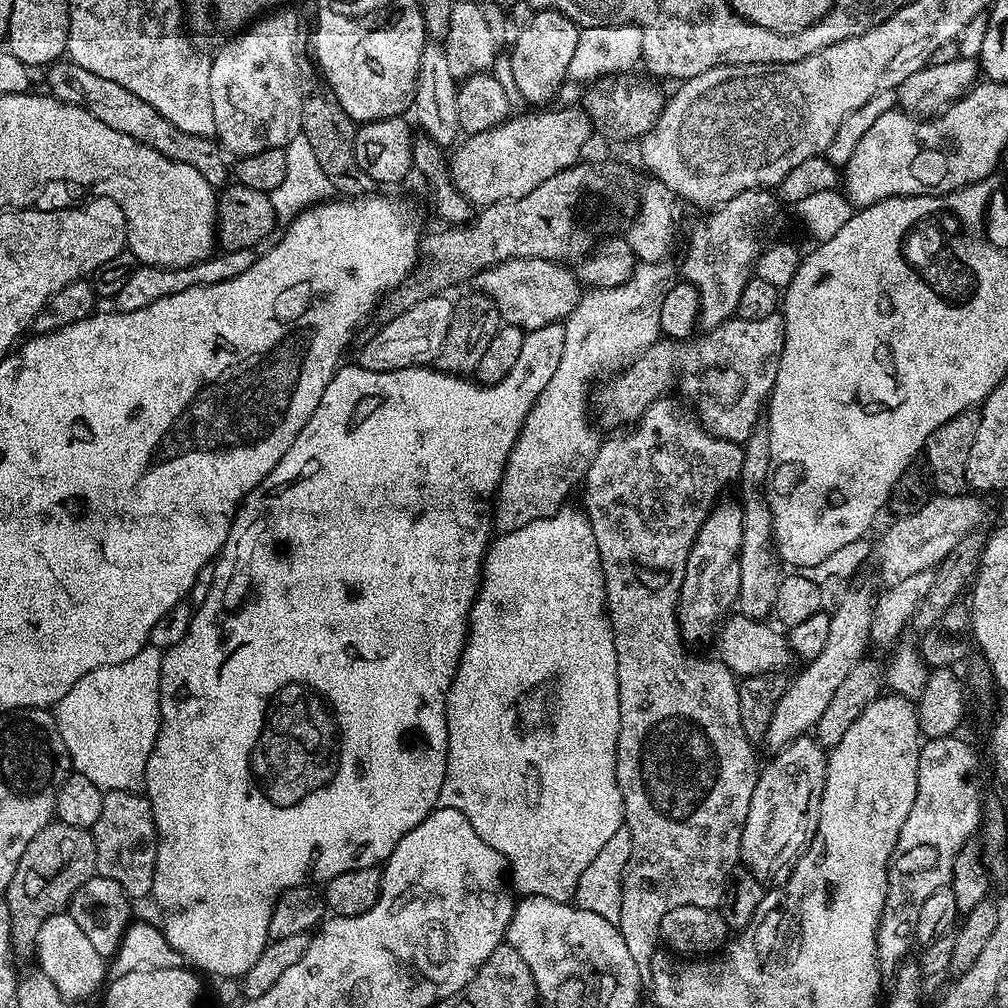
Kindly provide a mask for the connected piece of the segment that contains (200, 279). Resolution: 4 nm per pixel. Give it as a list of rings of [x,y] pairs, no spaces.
[[[239,248],[233,252],[217,251],[206,260],[200,260],[185,268],[156,268],[153,264],[137,266],[134,274],[122,285],[115,296],[117,312],[142,310],[142,306],[150,306],[150,302],[158,302],[158,298],[170,298],[170,294],[182,294],[182,290],[190,290],[194,286],[206,286],[214,282],[226,282],[230,278],[238,278],[238,274],[250,270],[258,255],[256,248]]]

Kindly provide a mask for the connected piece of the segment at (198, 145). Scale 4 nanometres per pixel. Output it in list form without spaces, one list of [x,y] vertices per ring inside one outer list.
[[[57,62],[47,69],[47,91],[64,104],[77,104],[85,108],[98,122],[106,122],[106,126],[118,130],[118,134],[130,134],[138,142],[158,150],[160,156],[170,158],[174,162],[182,162],[186,166],[194,166],[206,182],[217,190],[223,189],[230,180],[230,164],[227,164],[225,153],[215,139],[198,134],[186,134],[186,130],[178,130],[174,122],[162,118],[150,102],[142,102],[138,94],[130,94],[126,86],[118,86],[118,82],[110,82],[110,78],[98,78],[98,74],[90,74],[90,70],[82,70],[82,66],[71,62]]]

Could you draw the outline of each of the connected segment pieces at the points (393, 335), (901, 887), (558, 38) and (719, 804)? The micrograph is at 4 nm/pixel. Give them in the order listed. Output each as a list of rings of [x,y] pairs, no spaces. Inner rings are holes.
[[[441,294],[420,300],[410,310],[398,314],[389,324],[379,325],[376,333],[360,348],[358,363],[366,370],[402,370],[403,368],[423,368],[439,361],[440,351],[446,342],[446,330],[450,330],[453,301]]]
[[[959,735],[925,739],[918,758],[918,790],[914,806],[906,814],[906,826],[898,834],[896,849],[888,864],[886,902],[876,931],[876,956],[885,969],[895,969],[914,948],[914,929],[922,902],[934,890],[949,887],[954,858],[982,824],[980,764],[976,752]]]
[[[545,8],[543,10],[533,11],[530,22],[526,22],[526,26],[518,34],[518,38],[511,41],[512,57],[508,60],[508,68],[512,71],[511,87],[520,91],[520,96],[526,103],[532,104],[528,106],[548,106],[552,99],[556,96],[556,91],[563,86],[564,80],[569,79],[568,71],[570,70],[570,62],[574,59],[574,50],[578,46],[578,38],[580,37],[580,25],[574,23],[570,18],[566,18],[566,14],[556,11],[555,8]]]
[[[661,398],[656,400],[636,421],[631,430],[621,431],[603,441],[594,454],[594,462],[586,465],[582,481],[584,488],[584,504],[582,511],[587,516],[594,530],[594,542],[600,555],[600,569],[604,572],[604,595],[608,618],[612,621],[614,634],[614,650],[618,658],[618,702],[620,703],[620,729],[618,730],[618,746],[616,747],[616,781],[622,790],[624,803],[624,823],[633,835],[633,852],[625,867],[621,882],[621,918],[618,923],[622,938],[626,942],[626,950],[630,950],[630,958],[639,966],[641,973],[652,971],[652,959],[658,950],[660,940],[660,923],[662,917],[678,906],[702,906],[703,908],[719,909],[724,903],[724,895],[728,889],[728,881],[732,873],[741,863],[740,847],[742,846],[742,830],[746,822],[746,814],[750,814],[750,798],[754,798],[754,786],[758,775],[756,752],[753,741],[746,738],[742,730],[742,718],[738,714],[738,680],[730,669],[723,666],[704,668],[704,664],[696,656],[687,656],[686,645],[680,639],[680,622],[678,605],[682,578],[686,574],[686,558],[690,558],[690,550],[694,546],[694,538],[698,530],[706,522],[718,501],[725,495],[727,484],[735,485],[740,478],[744,462],[744,449],[733,440],[723,440],[707,432],[699,419],[687,407],[679,404],[681,401]]]

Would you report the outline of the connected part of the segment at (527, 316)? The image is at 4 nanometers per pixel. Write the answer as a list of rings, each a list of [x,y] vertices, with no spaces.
[[[514,258],[484,268],[474,277],[474,288],[496,303],[504,324],[520,327],[525,333],[567,320],[582,295],[582,285],[571,267],[542,258]]]

